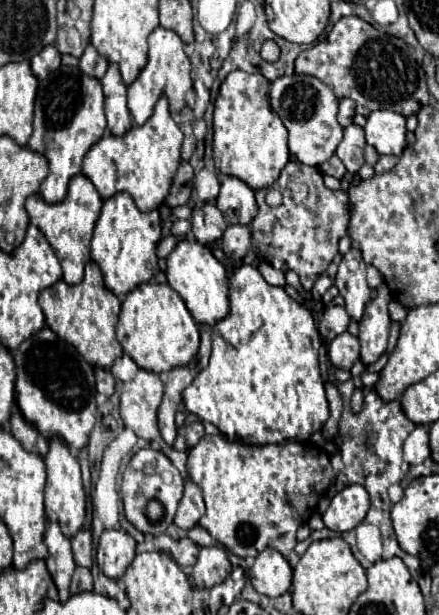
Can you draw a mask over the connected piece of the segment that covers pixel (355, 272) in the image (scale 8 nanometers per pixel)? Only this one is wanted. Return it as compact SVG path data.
M351 247L351 251L343 255L343 261L339 263L339 271L335 277L335 285L339 287L339 293L345 299L345 309L355 321L361 319L363 309L371 299L371 291L365 283L365 271L367 265L361 257L361 251Z

